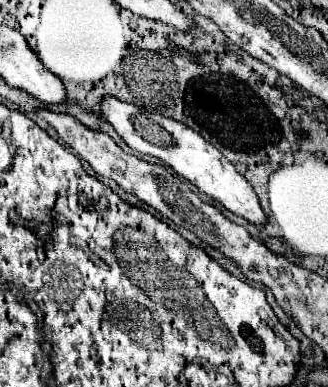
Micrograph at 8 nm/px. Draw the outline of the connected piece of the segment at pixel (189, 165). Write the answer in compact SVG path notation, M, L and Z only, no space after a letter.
M105 98L103 102L99 102L99 114L117 130L117 134L125 140L125 144L131 150L163 160L171 170L175 170L179 176L197 186L199 192L207 194L215 202L221 202L223 208L249 220L251 224L265 222L265 214L259 206L257 194L251 188L251 184L235 170L235 166L213 144L209 144L189 126L161 114L151 114L135 104L127 104L117 98Z

